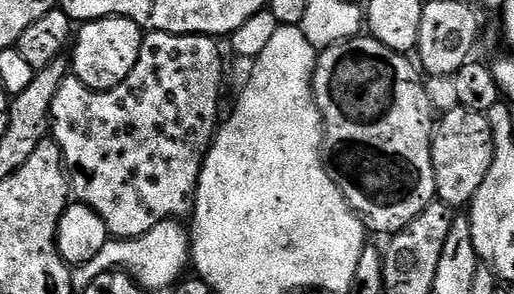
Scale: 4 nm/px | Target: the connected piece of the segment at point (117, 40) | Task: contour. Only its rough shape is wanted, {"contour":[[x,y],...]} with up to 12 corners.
{"contour":[[94,19],[72,39],[72,75],[111,91],[132,73],[143,28]]}

